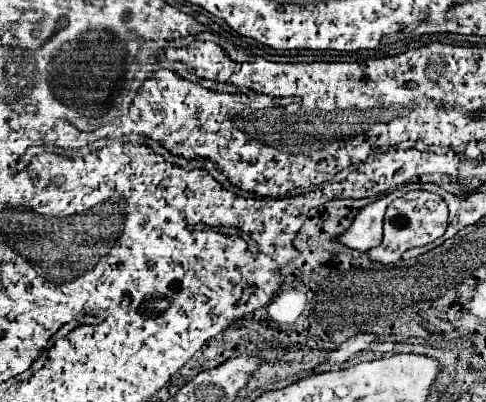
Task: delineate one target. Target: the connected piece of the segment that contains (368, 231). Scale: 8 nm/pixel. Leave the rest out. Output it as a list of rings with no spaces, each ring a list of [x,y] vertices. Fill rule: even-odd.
[[[397,189],[393,193],[389,193],[387,197],[383,199],[377,199],[369,205],[365,205],[353,225],[339,237],[339,241],[351,249],[357,249],[357,251],[367,251],[367,249],[373,249],[381,243],[383,239],[383,217],[385,217],[385,211],[389,207],[389,203],[397,197],[401,197],[403,193],[407,193],[405,189]]]

